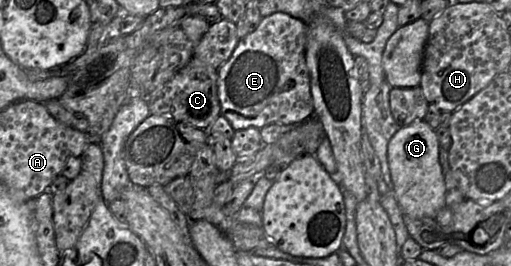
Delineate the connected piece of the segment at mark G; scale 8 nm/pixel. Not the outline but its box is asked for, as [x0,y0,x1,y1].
[387,119,446,218]

